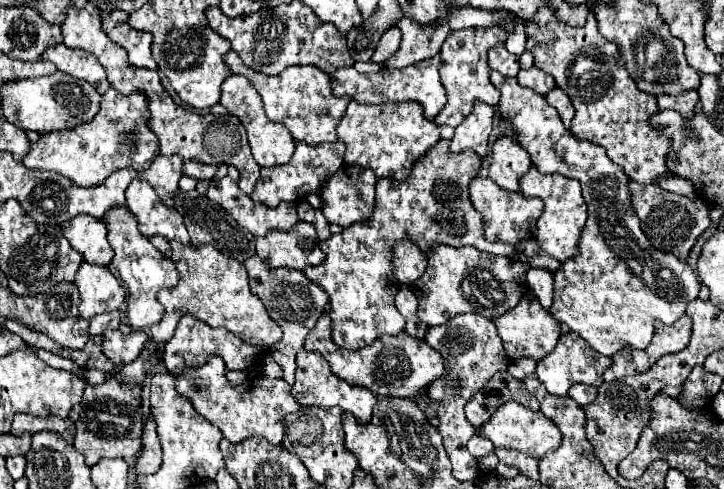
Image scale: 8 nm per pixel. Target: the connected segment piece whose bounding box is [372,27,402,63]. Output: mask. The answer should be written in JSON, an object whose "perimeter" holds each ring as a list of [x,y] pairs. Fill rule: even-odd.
{"perimeter":[[[390,27],[384,31],[382,39],[378,41],[378,47],[372,55],[372,61],[374,63],[382,63],[386,59],[390,59],[390,55],[394,55],[394,51],[398,51],[398,43],[402,41],[402,35],[400,35],[400,29],[398,27]]]}

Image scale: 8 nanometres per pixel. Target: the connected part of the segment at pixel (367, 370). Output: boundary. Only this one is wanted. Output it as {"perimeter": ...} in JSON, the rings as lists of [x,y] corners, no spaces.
{"perimeter":[[[322,313],[316,327],[308,333],[306,351],[318,351],[326,357],[330,363],[330,369],[336,377],[344,379],[350,385],[368,387],[376,395],[390,395],[390,397],[412,397],[418,389],[428,387],[434,379],[442,377],[444,373],[444,359],[438,351],[428,347],[422,339],[410,337],[408,333],[400,335],[384,335],[384,347],[382,341],[376,339],[372,345],[364,347],[362,351],[346,351],[334,345],[330,339],[330,317],[328,313]]]}

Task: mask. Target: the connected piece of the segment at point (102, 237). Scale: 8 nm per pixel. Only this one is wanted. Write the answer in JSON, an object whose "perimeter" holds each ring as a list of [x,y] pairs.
{"perimeter":[[[78,215],[64,223],[62,233],[68,237],[70,245],[84,255],[84,261],[108,267],[114,257],[114,249],[106,239],[106,227],[100,219],[90,215]]]}

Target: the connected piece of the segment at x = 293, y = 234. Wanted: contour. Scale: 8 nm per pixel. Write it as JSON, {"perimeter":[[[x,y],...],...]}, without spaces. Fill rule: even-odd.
{"perimeter":[[[298,221],[290,231],[270,231],[264,237],[256,237],[256,255],[266,263],[268,267],[286,267],[286,269],[296,269],[302,271],[308,265],[318,265],[326,259],[322,249],[318,247],[318,237],[314,225],[306,221]]]}

